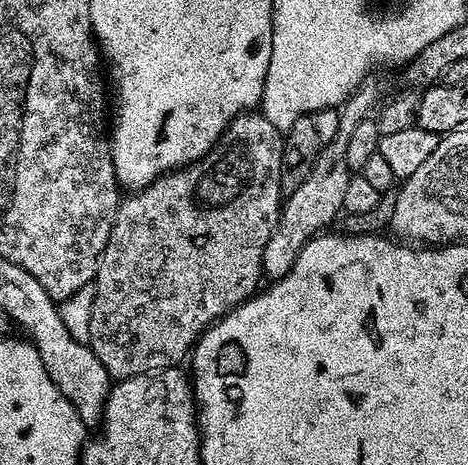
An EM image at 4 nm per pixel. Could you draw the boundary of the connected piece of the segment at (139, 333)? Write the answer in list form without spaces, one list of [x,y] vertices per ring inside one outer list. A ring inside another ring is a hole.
[[[260,112],[240,114],[237,119],[221,135],[217,144],[210,148],[198,162],[183,166],[180,170],[171,170],[153,181],[150,186],[122,197],[117,208],[117,215],[111,228],[111,236],[103,248],[101,258],[97,262],[97,276],[93,282],[95,296],[94,306],[90,310],[90,334],[88,345],[99,356],[99,364],[107,368],[110,379],[120,380],[136,374],[152,374],[155,370],[168,370],[186,361],[192,351],[193,343],[201,337],[202,332],[209,329],[228,314],[236,310],[246,298],[252,298],[258,289],[257,281],[262,281],[263,252],[267,248],[267,240],[271,240],[271,232],[275,232],[277,221],[281,215],[283,195],[281,193],[281,157],[283,156],[282,131],[271,124]]]

